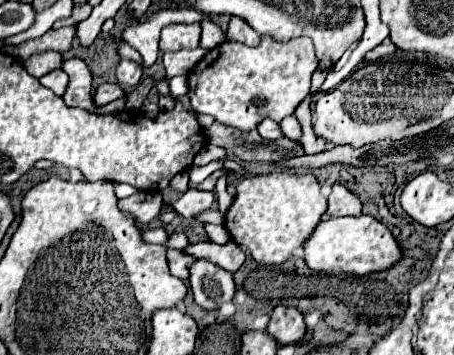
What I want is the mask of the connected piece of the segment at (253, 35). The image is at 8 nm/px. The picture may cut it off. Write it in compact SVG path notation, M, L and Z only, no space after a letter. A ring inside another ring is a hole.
M231 17L227 39L249 45L249 47L257 47L261 43L261 35L253 27L249 27L249 23L245 23L239 17Z

